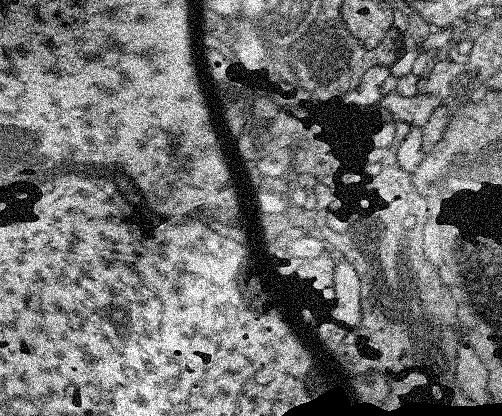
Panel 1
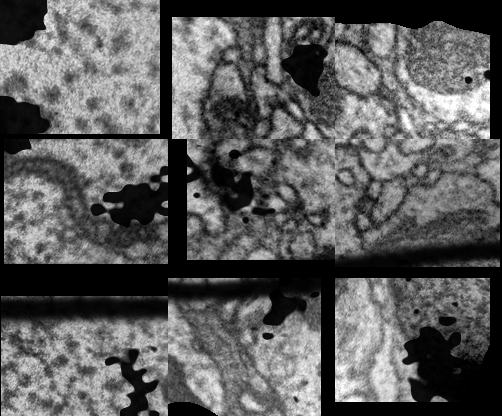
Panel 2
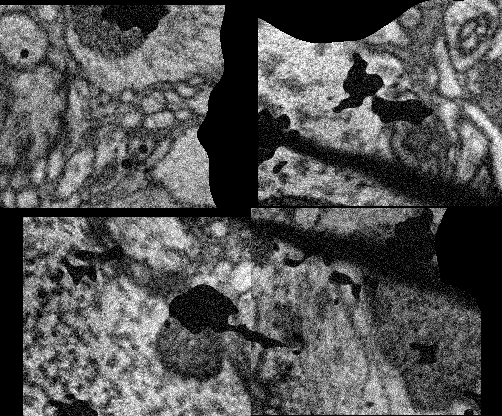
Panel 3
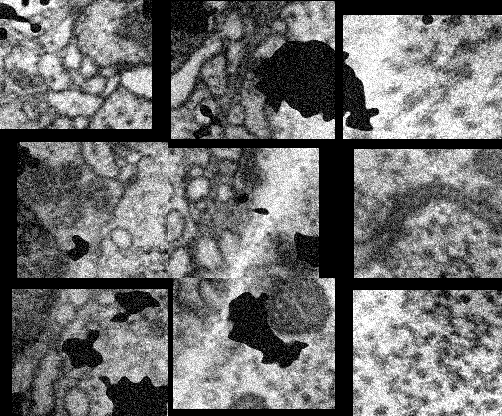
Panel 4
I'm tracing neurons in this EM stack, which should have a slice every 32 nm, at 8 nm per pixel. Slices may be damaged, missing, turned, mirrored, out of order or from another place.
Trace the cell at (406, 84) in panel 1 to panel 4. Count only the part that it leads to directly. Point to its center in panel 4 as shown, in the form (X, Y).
(94, 85)

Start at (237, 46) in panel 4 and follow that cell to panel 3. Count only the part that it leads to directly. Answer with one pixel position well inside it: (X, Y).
(451, 114)

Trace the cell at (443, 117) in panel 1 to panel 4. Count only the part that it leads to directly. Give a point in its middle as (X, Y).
(95, 152)

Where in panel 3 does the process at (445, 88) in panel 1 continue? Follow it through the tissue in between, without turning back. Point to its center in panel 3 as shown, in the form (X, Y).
(79, 168)

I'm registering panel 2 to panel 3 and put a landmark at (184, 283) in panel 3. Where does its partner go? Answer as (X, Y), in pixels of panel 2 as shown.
(148, 230)

